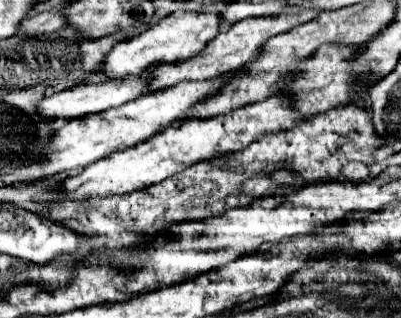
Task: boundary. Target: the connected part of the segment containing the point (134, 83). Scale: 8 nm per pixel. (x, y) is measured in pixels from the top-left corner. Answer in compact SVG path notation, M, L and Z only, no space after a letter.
M132 75L132 77L124 77L124 79L104 79L104 81L96 81L96 83L80 83L76 87L70 87L62 93L56 93L52 97L46 97L40 101L38 105L38 113L48 117L48 119L58 119L58 117L86 117L90 113L100 113L104 109L112 109L118 105L124 105L144 93L148 93L150 85L150 77L142 77L142 75Z

